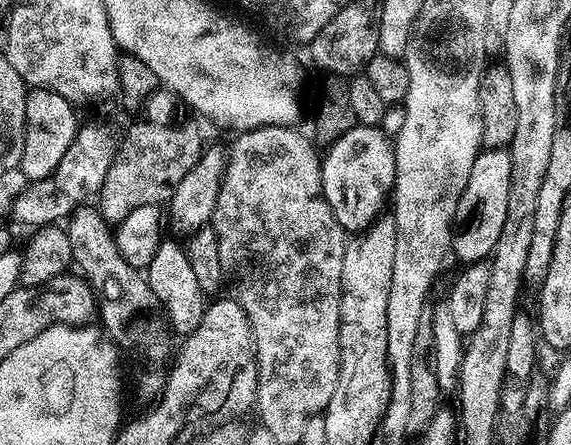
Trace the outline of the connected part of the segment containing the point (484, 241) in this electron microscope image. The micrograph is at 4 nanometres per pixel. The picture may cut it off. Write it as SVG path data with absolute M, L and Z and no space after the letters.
M483 149L478 152L476 161L472 161L472 173L468 173L468 185L460 197L460 205L454 218L452 251L462 258L463 264L480 263L489 260L494 254L494 246L500 238L500 229L504 229L504 216L508 214L508 185L512 185L512 157L506 149Z

